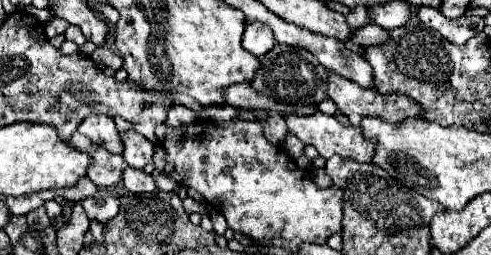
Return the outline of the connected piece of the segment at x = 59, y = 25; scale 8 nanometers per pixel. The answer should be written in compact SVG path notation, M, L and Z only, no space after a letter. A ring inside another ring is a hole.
M50 19L46 25L44 25L44 29L46 29L46 37L48 39L52 39L52 37L56 37L56 35L62 35L64 31L66 31L66 27L68 27L70 23L68 21L64 21L64 19Z

